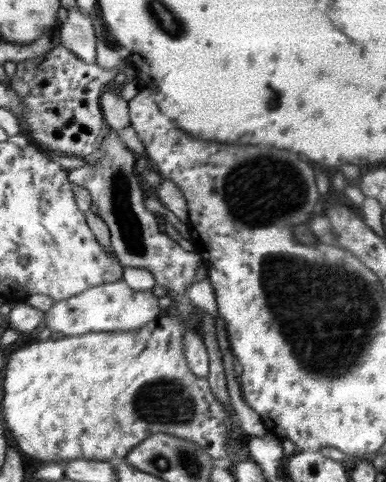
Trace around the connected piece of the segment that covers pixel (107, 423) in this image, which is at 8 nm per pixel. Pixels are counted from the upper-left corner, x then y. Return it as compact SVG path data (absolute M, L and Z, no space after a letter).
M171 310L170 314L160 316L156 320L150 320L148 325L138 329L138 331L118 331L114 333L106 332L92 332L82 336L63 337L60 340L46 340L44 342L34 342L26 348L20 348L16 352L12 352L8 356L8 364L6 364L6 371L1 382L3 388L2 395L2 416L5 430L7 433L12 433L14 441L18 443L19 451L34 458L40 462L62 462L62 460L76 460L80 458L80 454L86 460L109 461L113 462L118 458L125 458L125 456L134 449L138 442L142 442L144 438L148 438L150 434L168 434L176 436L180 440L188 440L192 444L196 444L198 448L202 448L213 459L226 458L230 456L231 452L236 450L237 445L232 443L232 428L230 427L230 412L227 412L222 406L221 402L216 400L209 387L209 382L205 378L196 377L190 368L184 354L182 340L185 330L186 322Z

